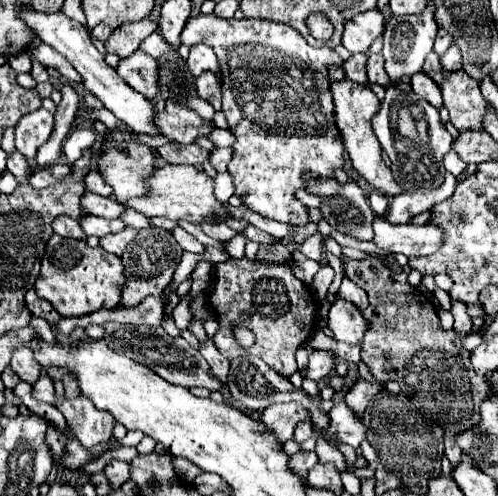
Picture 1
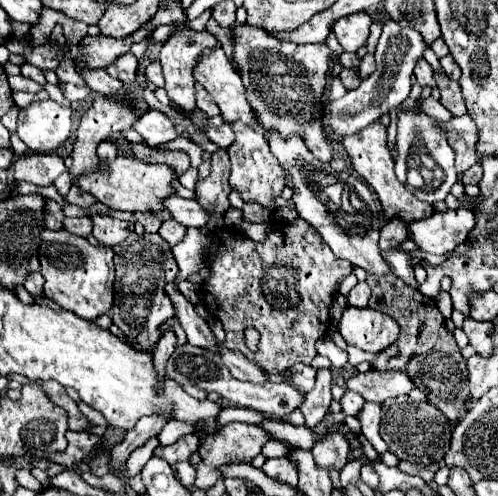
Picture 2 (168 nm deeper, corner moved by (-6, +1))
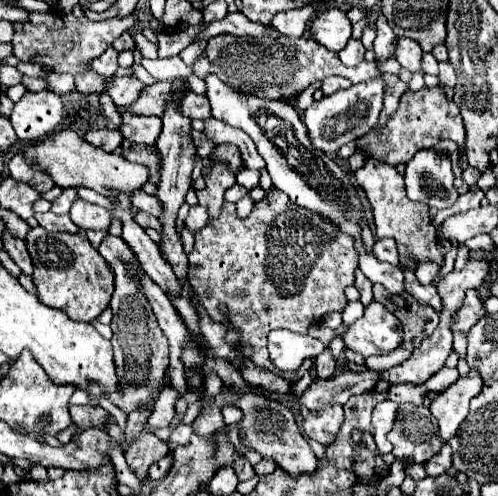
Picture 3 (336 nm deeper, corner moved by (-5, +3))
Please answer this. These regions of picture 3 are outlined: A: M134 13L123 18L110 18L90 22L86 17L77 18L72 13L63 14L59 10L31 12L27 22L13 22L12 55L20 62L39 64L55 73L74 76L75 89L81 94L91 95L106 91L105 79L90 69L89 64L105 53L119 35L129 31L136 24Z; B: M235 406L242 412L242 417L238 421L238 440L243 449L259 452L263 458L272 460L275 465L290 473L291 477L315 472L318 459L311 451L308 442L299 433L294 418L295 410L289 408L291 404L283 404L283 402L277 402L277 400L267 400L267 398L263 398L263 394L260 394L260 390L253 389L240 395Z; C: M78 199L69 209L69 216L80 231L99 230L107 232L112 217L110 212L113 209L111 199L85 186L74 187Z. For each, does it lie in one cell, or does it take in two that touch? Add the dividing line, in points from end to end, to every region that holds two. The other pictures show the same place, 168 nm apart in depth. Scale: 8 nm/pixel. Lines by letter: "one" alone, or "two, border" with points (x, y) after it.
A: one
B: one
C: two, border (78, 197), (96, 203), (109, 212)

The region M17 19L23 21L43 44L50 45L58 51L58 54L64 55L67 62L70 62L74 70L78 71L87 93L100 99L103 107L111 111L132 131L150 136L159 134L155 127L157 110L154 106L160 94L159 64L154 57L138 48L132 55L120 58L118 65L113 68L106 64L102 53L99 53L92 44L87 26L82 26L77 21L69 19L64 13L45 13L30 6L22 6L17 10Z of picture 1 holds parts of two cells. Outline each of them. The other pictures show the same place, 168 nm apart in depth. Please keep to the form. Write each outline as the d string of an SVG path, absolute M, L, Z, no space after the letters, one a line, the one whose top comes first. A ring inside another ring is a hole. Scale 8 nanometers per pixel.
M22 6L17 10L17 19L26 24L34 32L35 37L38 37L43 44L48 44L53 47L58 54L64 55L67 62L74 66L74 70L78 71L80 78L83 80L83 86L87 93L95 95L100 99L103 107L111 111L120 121L130 127L136 133L143 133L147 135L158 135L155 127L155 116L157 110L154 102L149 101L142 96L138 91L134 91L132 87L128 86L115 68L107 65L102 53L94 47L90 39L87 26L82 26L77 21L69 19L64 13L45 13L37 11L30 6Z
M138 48L132 55L120 58L115 70L134 91L155 102L160 94L158 66L154 57Z

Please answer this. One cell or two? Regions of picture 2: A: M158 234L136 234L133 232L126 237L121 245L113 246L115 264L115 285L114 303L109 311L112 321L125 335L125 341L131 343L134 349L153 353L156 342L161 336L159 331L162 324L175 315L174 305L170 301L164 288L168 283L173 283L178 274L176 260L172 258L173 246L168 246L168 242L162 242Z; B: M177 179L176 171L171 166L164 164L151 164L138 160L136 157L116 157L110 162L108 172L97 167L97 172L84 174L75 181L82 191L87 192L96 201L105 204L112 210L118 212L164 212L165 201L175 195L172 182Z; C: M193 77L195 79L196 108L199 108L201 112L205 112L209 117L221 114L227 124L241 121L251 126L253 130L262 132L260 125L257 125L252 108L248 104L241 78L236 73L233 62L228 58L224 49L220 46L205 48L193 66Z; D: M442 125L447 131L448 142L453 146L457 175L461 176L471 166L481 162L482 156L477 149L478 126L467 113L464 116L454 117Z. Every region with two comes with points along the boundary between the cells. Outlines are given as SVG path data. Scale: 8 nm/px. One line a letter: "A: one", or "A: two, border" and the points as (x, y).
A: one
B: one
C: two, border (195, 83), (198, 82), (211, 95), (220, 113)
D: one

